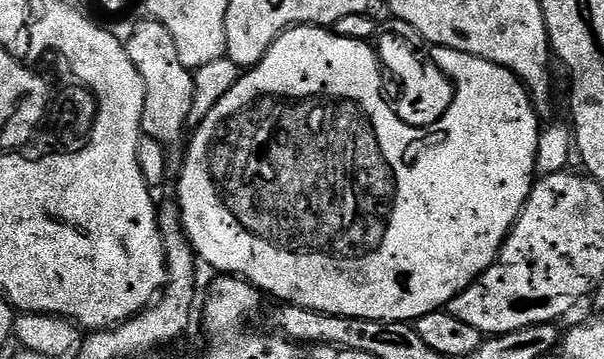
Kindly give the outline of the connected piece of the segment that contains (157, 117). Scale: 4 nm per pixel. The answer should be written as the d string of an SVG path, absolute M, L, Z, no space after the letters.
M147 17L144 20L144 23L139 23L132 29L131 36L126 37L125 46L133 65L141 73L145 85L142 134L156 139L159 144L168 145L168 143L177 142L182 137L183 131L188 130L187 118L193 107L194 99L194 74L181 61L181 57L177 53L177 45L173 41L173 33L169 33L169 29L165 29L165 25L161 25L156 19Z

